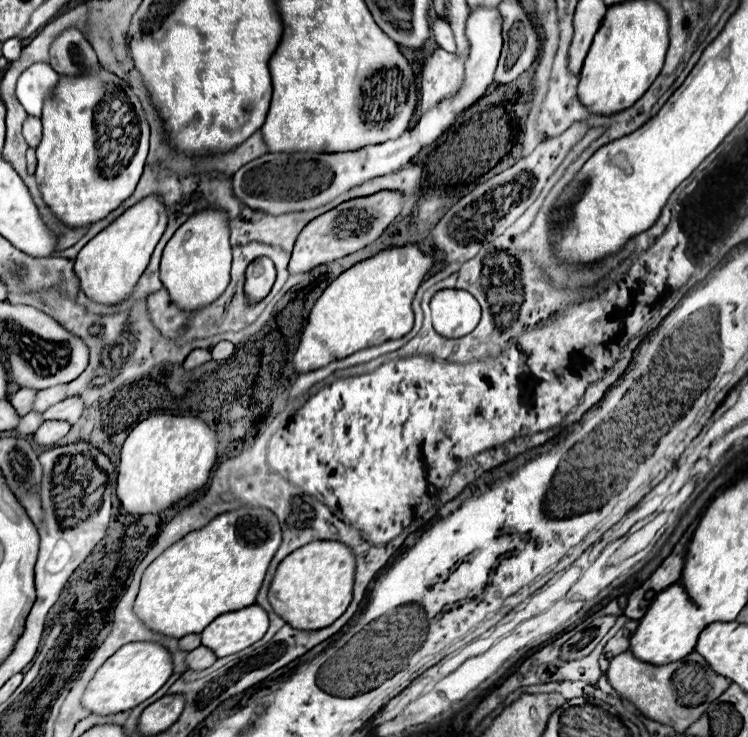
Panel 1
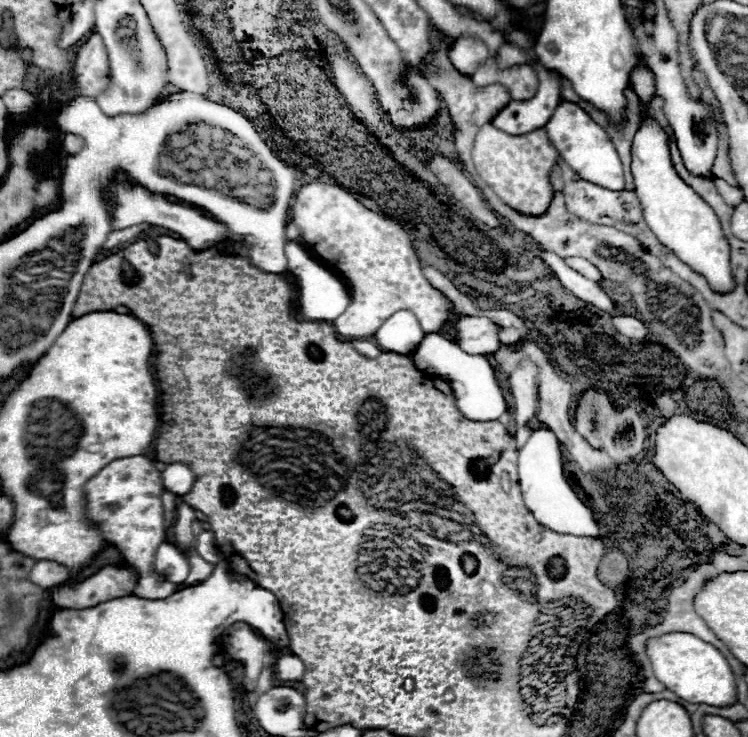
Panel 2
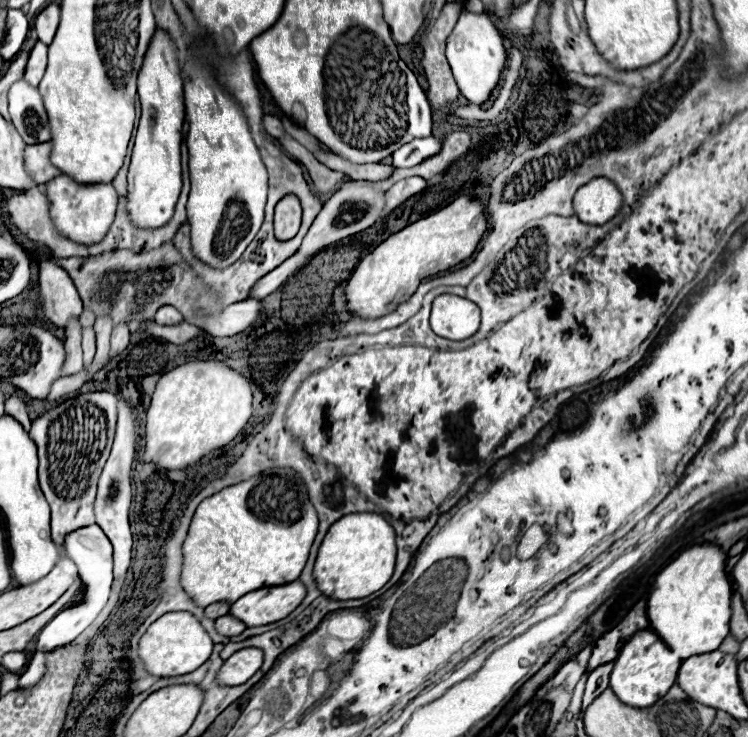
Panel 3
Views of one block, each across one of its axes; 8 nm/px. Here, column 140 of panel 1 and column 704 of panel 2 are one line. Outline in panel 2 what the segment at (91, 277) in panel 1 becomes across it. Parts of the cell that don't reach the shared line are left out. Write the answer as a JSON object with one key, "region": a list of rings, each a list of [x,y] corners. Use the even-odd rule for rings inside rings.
{"region":[[[648,116],[640,122],[632,138],[630,154],[632,154],[630,170],[634,178],[634,192],[636,196],[640,196],[640,208],[644,212],[648,228],[652,228],[656,238],[664,246],[672,248],[684,264],[704,274],[712,290],[716,292],[730,290],[732,288],[732,278],[728,272],[730,246],[722,234],[720,222],[716,220],[712,208],[708,208],[708,204],[704,204],[704,200],[696,196],[696,192],[688,188],[688,184],[674,170],[668,134],[654,116]]]}

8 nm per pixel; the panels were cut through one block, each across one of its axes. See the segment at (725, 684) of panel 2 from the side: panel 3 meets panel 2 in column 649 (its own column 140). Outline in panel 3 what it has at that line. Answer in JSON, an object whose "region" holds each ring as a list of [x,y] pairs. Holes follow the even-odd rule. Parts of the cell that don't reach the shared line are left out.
{"region":[[[168,612],[158,618],[140,638],[140,658],[144,660],[146,670],[154,676],[182,676],[200,668],[210,658],[212,646],[212,638],[190,612]]]}

